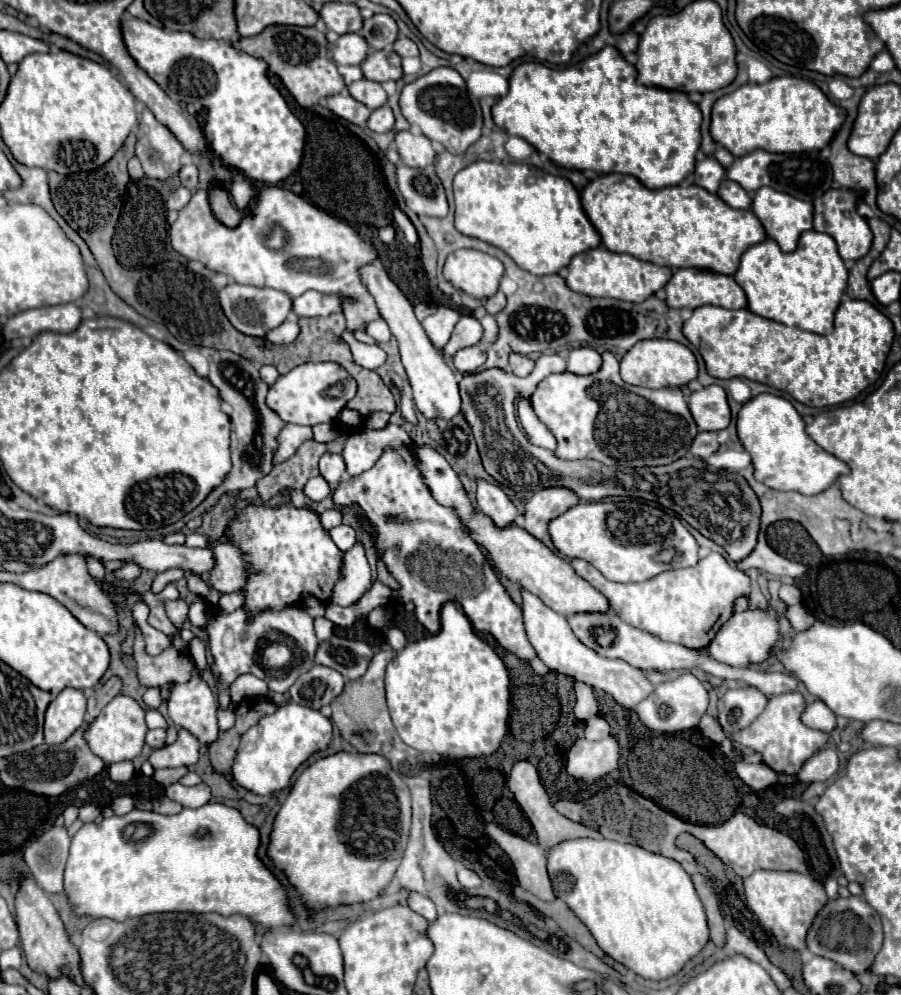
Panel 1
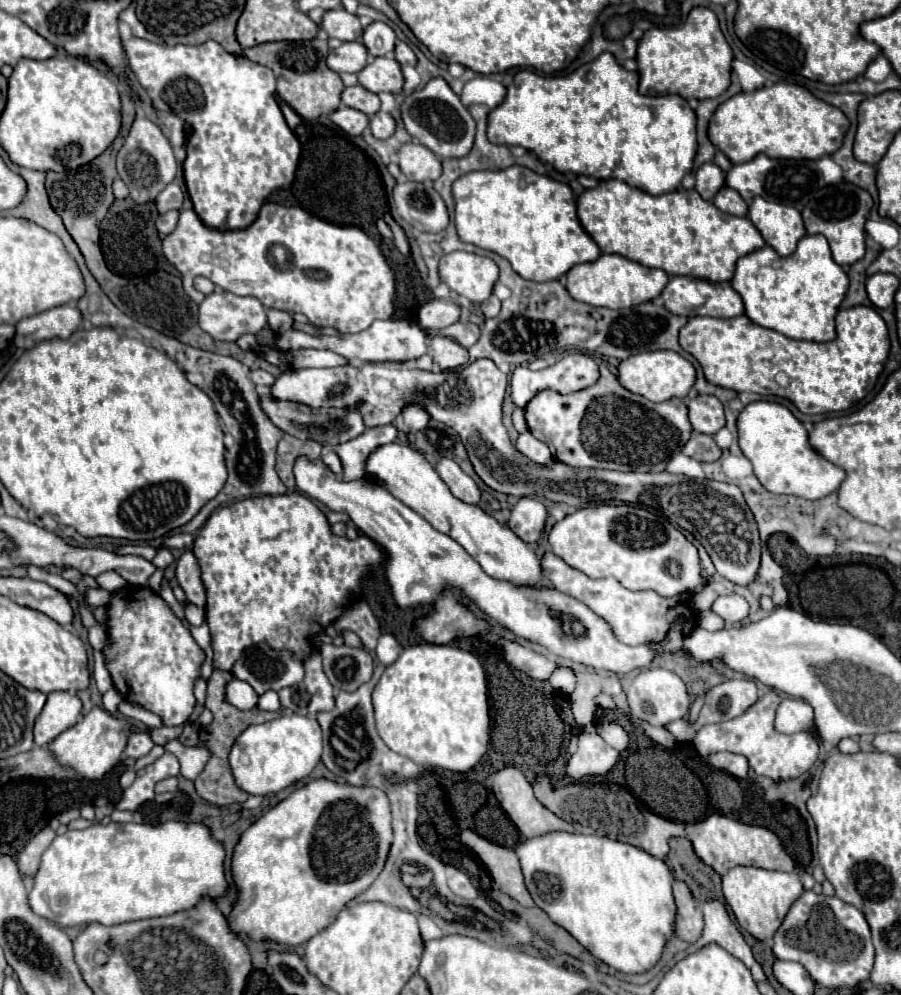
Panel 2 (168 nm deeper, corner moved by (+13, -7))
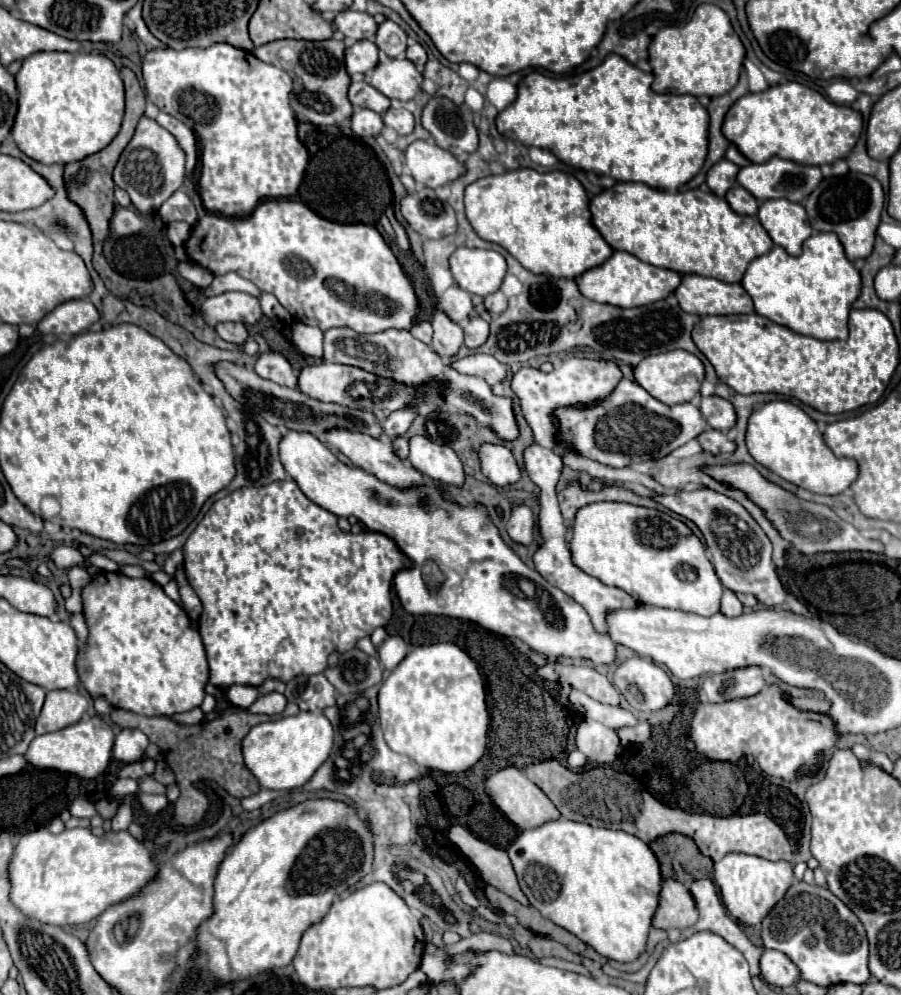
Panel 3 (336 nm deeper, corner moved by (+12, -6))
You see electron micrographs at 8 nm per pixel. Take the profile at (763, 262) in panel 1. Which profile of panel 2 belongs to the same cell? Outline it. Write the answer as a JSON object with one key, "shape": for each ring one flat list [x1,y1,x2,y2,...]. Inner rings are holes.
{"shape":[[803,236,797,250,783,258,771,246,739,260,731,286,745,302,745,316,763,328,777,330,793,340,835,340,835,314,847,294,849,278,833,260,825,236]]}

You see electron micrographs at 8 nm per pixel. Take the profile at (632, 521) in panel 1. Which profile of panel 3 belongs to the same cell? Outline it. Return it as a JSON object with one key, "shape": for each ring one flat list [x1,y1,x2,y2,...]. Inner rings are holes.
{"shape":[[628,503,586,505,576,513,574,525,570,529,568,547,572,553,572,561,580,571,600,579,606,585,614,585,628,591,640,603,680,609,702,617,710,617,720,611,722,585,718,575,714,573,714,567,706,557,704,545,682,521,674,519,668,513,662,513,658,509,648,509,648,507,636,507]]}

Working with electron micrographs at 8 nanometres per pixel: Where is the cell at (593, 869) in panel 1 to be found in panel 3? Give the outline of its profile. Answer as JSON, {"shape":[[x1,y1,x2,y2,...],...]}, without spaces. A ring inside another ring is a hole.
{"shape":[[556,819,544,823,542,827,522,831,510,845,508,855,524,895,528,897,530,905,542,913,542,917,564,927,580,941,612,961,630,963,646,951,652,915,656,915,656,903,660,901,662,875,654,851,644,841,624,831]]}

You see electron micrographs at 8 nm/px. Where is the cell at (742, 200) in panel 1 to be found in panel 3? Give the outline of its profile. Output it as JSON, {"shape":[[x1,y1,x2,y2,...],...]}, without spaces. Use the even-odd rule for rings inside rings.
{"shape":[[734,185,728,189,728,205,732,211,740,211,740,215,756,215,758,213,758,201,740,185]]}

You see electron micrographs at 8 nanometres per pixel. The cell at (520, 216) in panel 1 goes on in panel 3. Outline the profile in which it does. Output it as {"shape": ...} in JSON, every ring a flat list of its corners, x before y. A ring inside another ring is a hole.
{"shape":[[516,169,504,171,502,175,482,177,466,185,464,207,468,223,484,241,504,247,524,269,536,275,576,279,578,275,582,275,592,267,598,267,612,255,612,247,602,239,602,235,590,221,588,195,584,187,578,183,578,179,562,171,538,173,534,169]]}

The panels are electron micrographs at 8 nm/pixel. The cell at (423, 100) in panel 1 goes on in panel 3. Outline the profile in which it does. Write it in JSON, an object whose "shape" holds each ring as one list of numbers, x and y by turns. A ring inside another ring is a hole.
{"shape":[[430,97,420,121,436,145,452,155,474,153,478,149,478,131,472,119,448,97]]}

